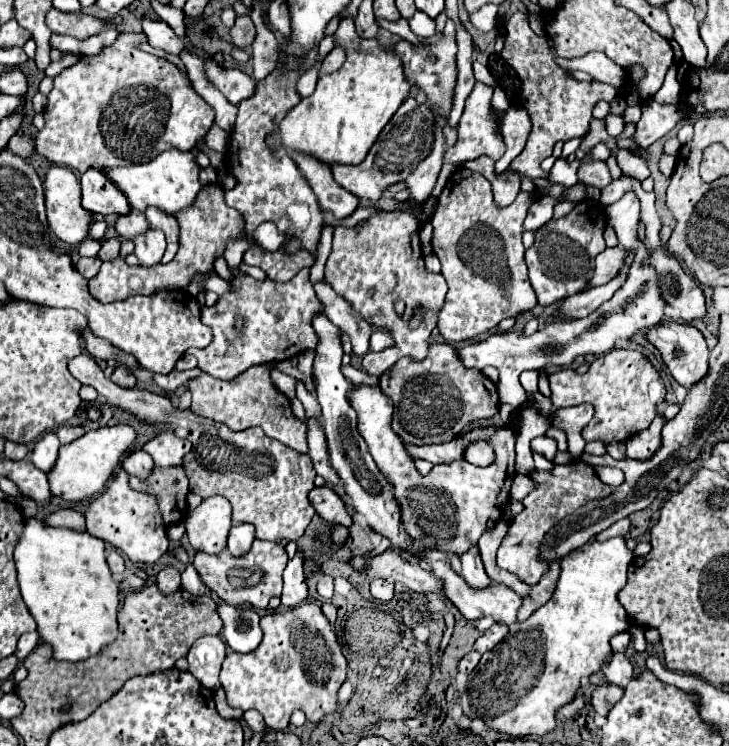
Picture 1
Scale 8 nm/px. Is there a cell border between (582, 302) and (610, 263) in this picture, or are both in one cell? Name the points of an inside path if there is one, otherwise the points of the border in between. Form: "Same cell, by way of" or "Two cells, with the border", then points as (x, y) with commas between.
Two cells, with the border (585, 289), (605, 285), (608, 281), (614, 279), (622, 268), (623, 260), (626, 258), (625, 249)

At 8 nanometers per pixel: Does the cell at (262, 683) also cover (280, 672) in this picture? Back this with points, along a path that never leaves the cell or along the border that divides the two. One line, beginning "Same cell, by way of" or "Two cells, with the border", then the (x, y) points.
Same cell, by way of (274, 682)

